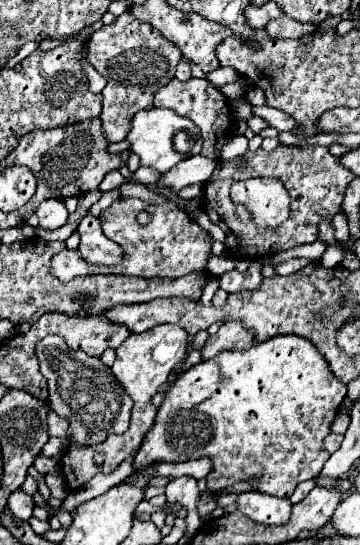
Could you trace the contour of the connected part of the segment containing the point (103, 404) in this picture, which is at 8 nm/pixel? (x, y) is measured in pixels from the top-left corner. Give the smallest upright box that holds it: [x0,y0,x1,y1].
[36,335,134,445]

